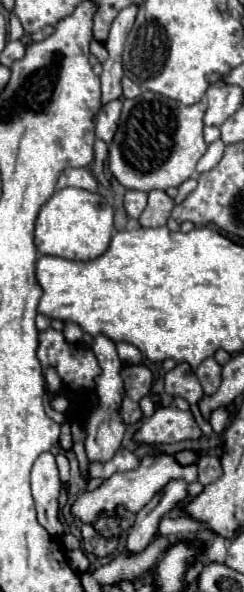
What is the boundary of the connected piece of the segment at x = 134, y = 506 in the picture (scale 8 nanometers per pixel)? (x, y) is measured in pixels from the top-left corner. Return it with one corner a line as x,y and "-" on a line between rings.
156,454
156,456
144,456
140,466
136,470
128,470
128,472
118,472
114,476
110,476
108,480
104,480
104,484
100,488
96,488
94,492
84,492
82,498
78,498
72,506
72,514
76,518
80,518
84,524
92,524
98,520
98,516
108,516
108,518
116,518
116,510
122,506
124,510
138,514
168,482
172,480
184,480
184,482
194,482
198,478
196,472
196,464
192,466
180,466
180,462
176,462
174,454

